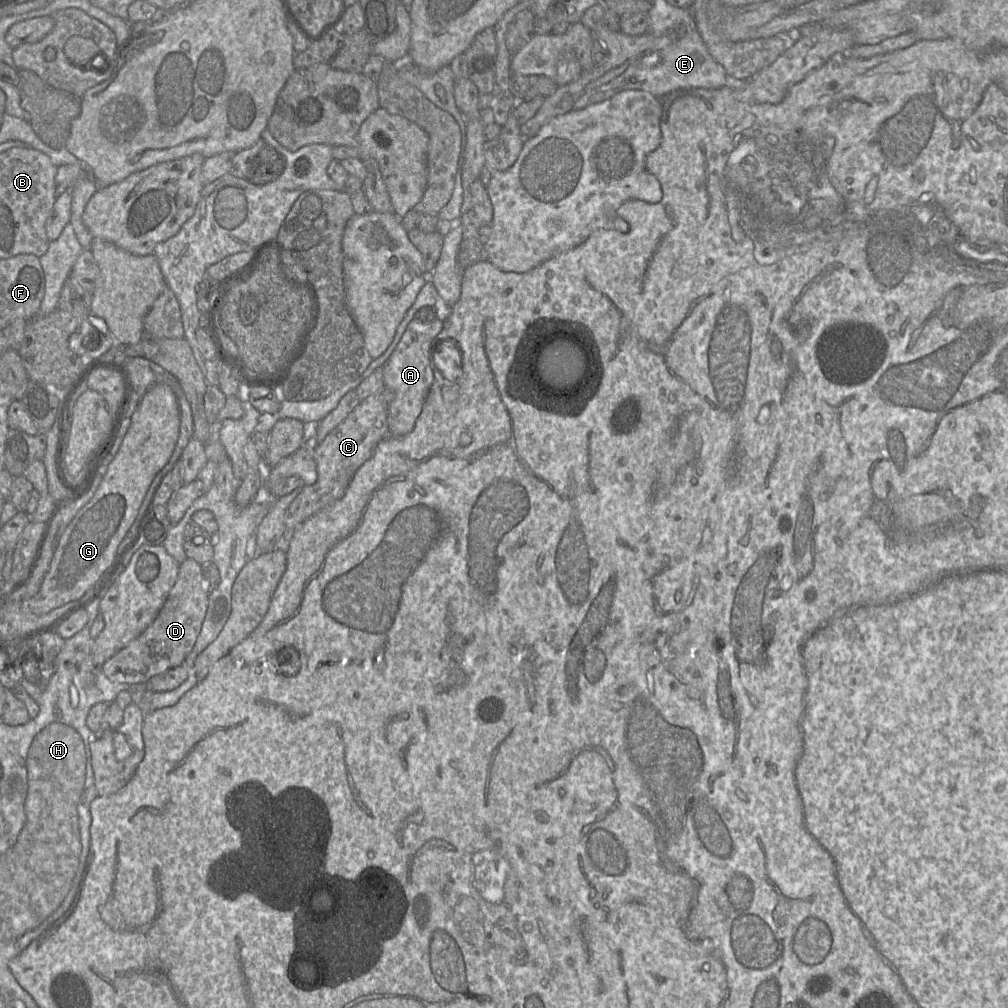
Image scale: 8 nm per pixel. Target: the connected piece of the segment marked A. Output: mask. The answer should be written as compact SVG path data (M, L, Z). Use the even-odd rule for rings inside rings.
M414 318L408 324L396 349L382 367L385 388L392 392L392 400L388 405L388 426L391 437L403 437L415 427L434 381L430 354L437 335L443 328L444 322L439 319L431 323L421 323Z

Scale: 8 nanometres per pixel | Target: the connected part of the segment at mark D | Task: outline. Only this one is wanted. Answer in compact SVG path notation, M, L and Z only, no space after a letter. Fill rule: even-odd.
M187 558L179 565L177 580L153 623L101 666L106 677L112 682L145 684L152 677L182 665L201 631L208 595L201 564Z

